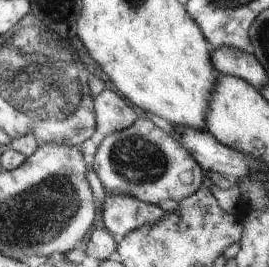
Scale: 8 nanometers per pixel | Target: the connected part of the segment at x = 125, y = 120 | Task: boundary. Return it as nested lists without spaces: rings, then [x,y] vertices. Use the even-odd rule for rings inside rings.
[[[107,87],[99,96],[95,96],[96,132],[104,137],[129,128],[138,120],[133,106],[129,106],[129,102],[121,97],[117,92],[113,92],[112,87]]]

